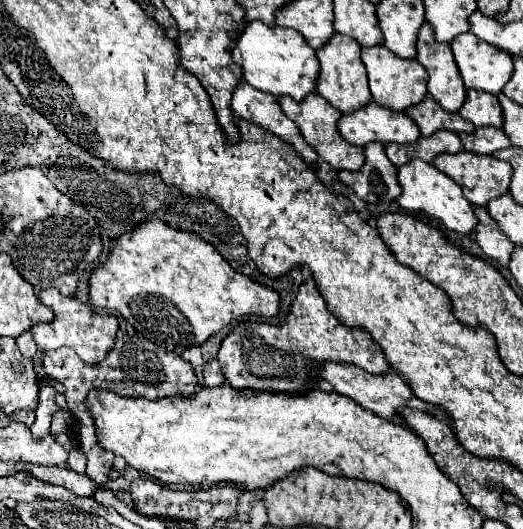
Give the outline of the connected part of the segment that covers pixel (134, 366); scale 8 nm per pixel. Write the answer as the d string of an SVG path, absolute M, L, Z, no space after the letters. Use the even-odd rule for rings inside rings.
M124 332L122 336L118 336L116 346L112 352L108 352L106 360L102 360L98 364L86 364L70 348L58 348L58 350L50 350L50 352L42 354L42 364L44 364L46 372L54 380L58 380L60 384L66 386L64 396L68 402L68 410L76 416L76 420L80 424L80 430L76 432L76 440L88 458L86 476L90 476L96 484L108 482L114 454L96 444L94 422L84 404L90 390L106 388L106 390L116 392L118 396L138 396L138 398L148 398L148 400L160 400L166 396L198 392L198 378L194 374L194 368L190 366L190 362L180 358L176 352L166 352L164 348L158 348L158 344L150 344L150 340L146 340L140 332L134 332L134 334ZM116 346L118 346L118 350L116 350Z

